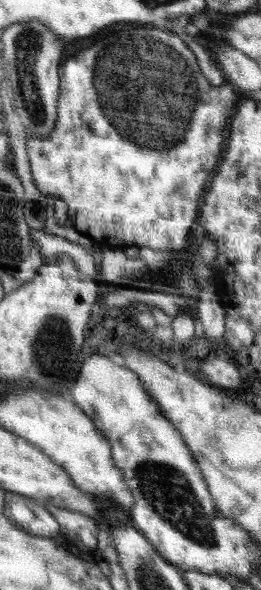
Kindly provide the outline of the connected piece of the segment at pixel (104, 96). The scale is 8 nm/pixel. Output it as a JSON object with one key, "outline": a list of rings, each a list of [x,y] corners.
{"outline":[[[131,29],[117,31],[105,39],[93,43],[89,49],[77,57],[67,59],[59,66],[60,88],[57,104],[57,119],[53,129],[46,136],[32,136],[26,132],[26,150],[31,164],[32,176],[37,189],[43,194],[53,195],[68,205],[69,224],[79,233],[89,236],[92,242],[106,248],[125,250],[131,246],[149,247],[157,251],[176,251],[187,245],[187,236],[196,226],[200,214],[200,204],[206,193],[209,181],[217,165],[223,158],[225,135],[228,131],[229,117],[240,101],[238,88],[232,83],[219,87],[212,86],[202,74],[195,54],[186,43],[173,32],[153,29]]]}

